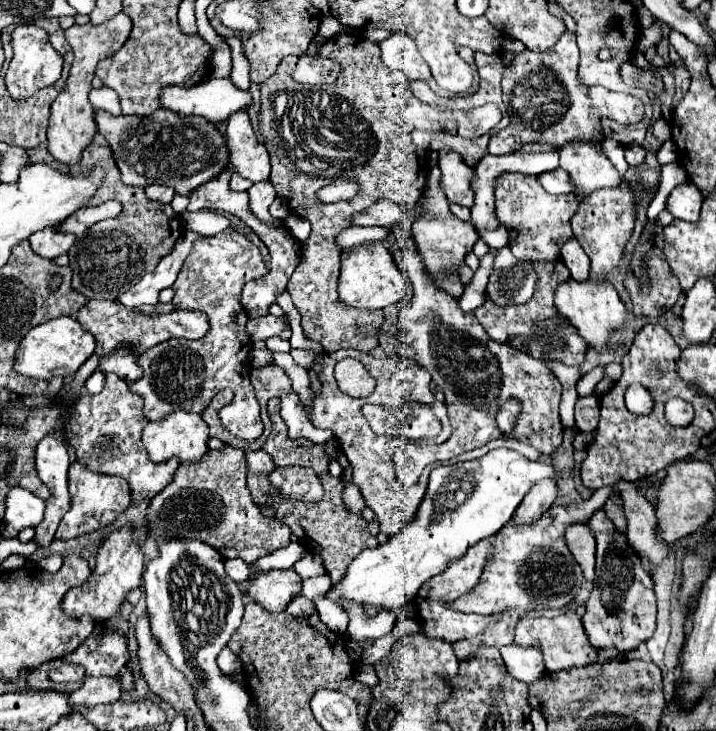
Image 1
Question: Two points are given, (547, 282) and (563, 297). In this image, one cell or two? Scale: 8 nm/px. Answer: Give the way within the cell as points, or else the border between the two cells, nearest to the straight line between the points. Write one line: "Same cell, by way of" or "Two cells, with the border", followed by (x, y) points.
Two cells, with the border (571, 276), (556, 287), (554, 303), (560, 315), (570, 320), (570, 323), (578, 330), (579, 336), (582, 336), (589, 346)

